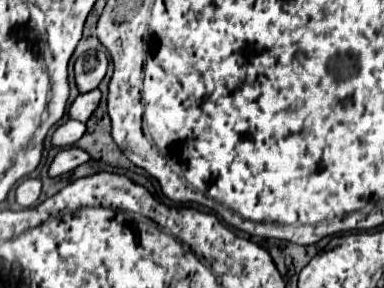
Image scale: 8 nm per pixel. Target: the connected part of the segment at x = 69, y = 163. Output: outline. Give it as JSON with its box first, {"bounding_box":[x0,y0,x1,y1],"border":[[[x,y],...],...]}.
{"bounding_box":[48,147,90,177],"border":[[[70,147],[70,149],[60,151],[60,153],[54,157],[54,161],[52,161],[48,173],[50,173],[50,177],[56,177],[56,175],[62,175],[62,173],[68,173],[68,171],[76,169],[78,165],[82,165],[82,163],[86,163],[86,161],[90,161],[90,155],[88,155],[84,149],[80,149],[80,147]]]}

